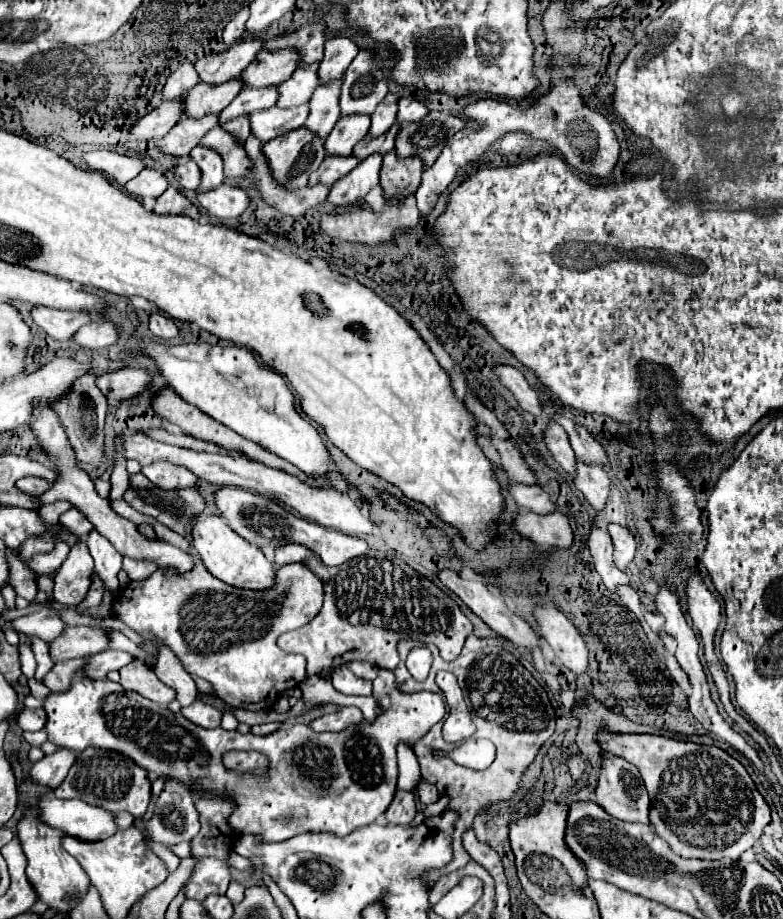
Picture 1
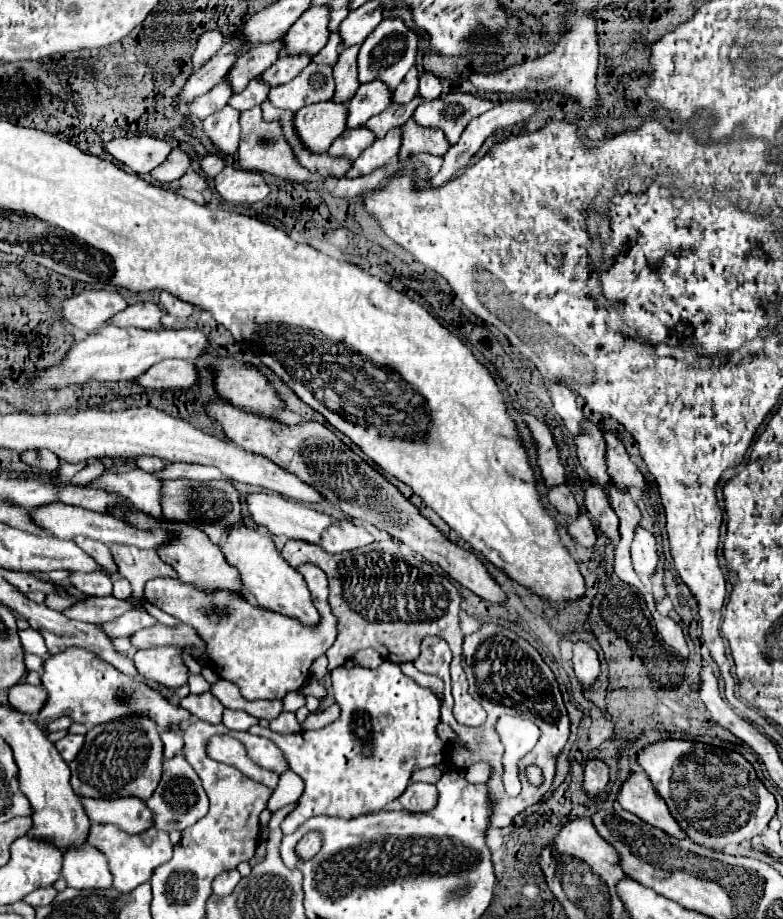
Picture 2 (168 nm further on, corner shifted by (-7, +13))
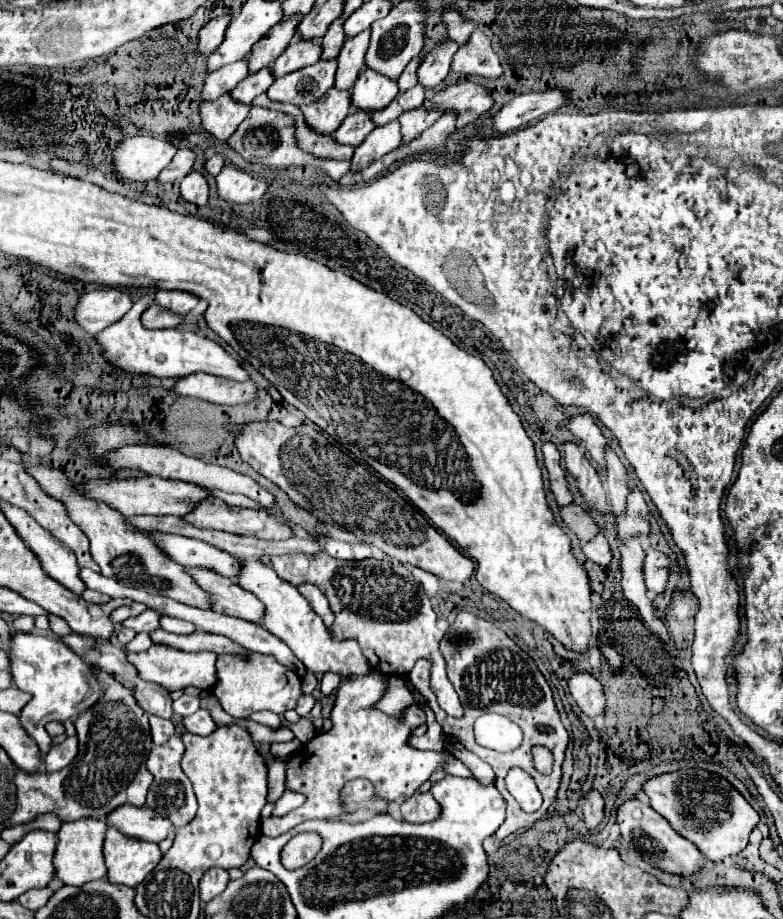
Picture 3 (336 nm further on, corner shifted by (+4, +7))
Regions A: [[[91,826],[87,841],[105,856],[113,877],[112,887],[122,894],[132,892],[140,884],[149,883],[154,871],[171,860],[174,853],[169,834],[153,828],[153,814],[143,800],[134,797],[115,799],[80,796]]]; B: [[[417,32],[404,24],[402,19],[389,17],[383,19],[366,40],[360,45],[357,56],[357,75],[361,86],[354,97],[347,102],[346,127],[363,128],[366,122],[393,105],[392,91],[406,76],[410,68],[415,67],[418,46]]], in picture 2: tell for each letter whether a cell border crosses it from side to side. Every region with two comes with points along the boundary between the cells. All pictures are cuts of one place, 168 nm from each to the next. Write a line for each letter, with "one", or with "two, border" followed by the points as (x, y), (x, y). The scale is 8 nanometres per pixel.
A: two, border (91, 823), (112, 823), (129, 833), (139, 833), (152, 827)
B: two, border (361, 84), (380, 81), (391, 91)

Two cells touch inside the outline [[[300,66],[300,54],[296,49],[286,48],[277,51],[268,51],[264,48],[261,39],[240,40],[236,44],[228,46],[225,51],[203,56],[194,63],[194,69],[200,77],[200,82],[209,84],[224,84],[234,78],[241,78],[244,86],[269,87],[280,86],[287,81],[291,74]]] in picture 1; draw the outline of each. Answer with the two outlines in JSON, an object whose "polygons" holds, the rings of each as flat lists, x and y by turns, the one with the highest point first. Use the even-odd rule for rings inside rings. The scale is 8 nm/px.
{"polygons":[[[261,39,240,40,223,52,203,56,194,63,194,69,197,70,200,82,224,84,225,81,240,78,245,69,256,61,261,49,264,49]],[[286,48,277,51,261,49,256,61,240,75,244,86,269,87,280,86,300,66,300,54,296,49]]]}

